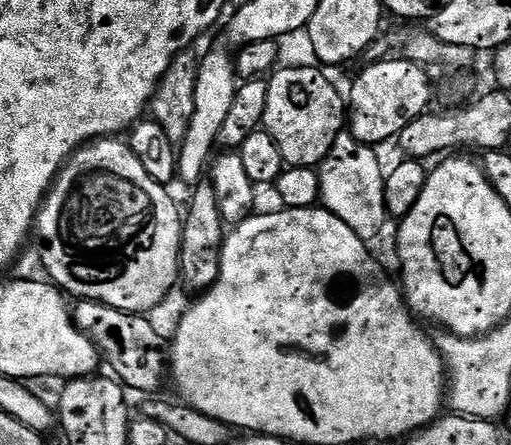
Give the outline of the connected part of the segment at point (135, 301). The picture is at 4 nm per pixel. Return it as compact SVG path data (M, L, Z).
M118 137L97 138L85 146L79 147L70 158L63 164L62 170L55 176L55 181L51 184L51 189L47 191L47 197L39 205L39 213L35 215L35 225L33 227L33 238L39 241L39 258L43 261L43 266L47 269L46 277L54 285L68 295L76 294L74 297L88 302L100 302L109 308L124 310L127 314L146 315L147 310L155 310L167 298L167 293L174 286L177 286L179 277L179 249L183 239L183 218L181 210L175 207L173 199L167 195L168 187L164 183L153 180L149 172L145 172L145 167L141 165L141 160L133 156L130 145Z

